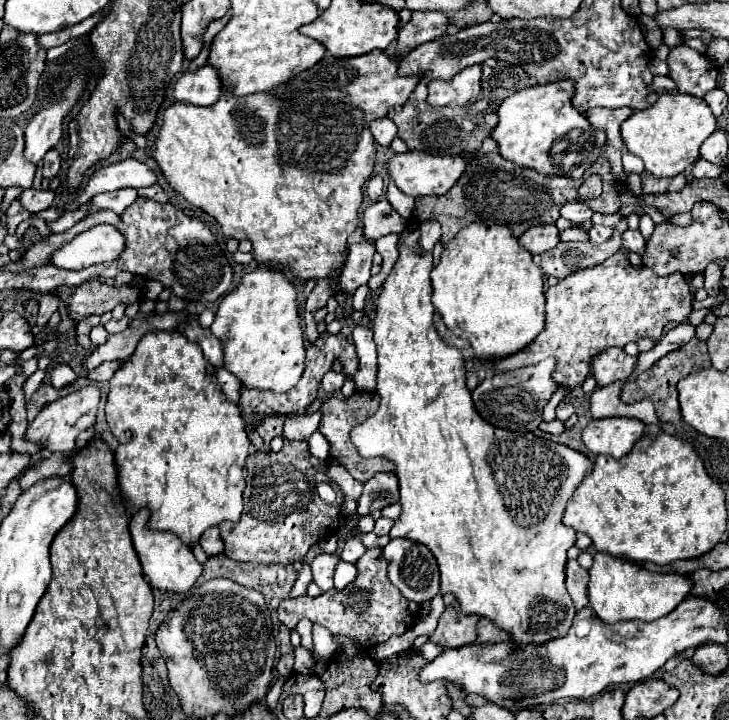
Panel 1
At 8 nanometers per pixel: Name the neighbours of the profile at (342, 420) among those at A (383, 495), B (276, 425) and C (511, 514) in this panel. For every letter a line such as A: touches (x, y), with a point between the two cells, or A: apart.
A: touches (376, 473)
B: apart
C: touches (360, 424)

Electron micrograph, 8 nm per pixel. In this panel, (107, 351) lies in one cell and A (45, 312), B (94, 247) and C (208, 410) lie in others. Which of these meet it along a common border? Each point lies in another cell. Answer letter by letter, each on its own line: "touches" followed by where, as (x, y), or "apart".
A: apart
B: apart
C: touches (142, 337)

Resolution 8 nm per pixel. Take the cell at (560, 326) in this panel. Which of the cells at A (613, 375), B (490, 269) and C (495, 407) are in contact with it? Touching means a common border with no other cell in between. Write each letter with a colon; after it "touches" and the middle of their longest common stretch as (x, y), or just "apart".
A: touches (601, 352)
B: touches (536, 335)
C: touches (535, 364)

